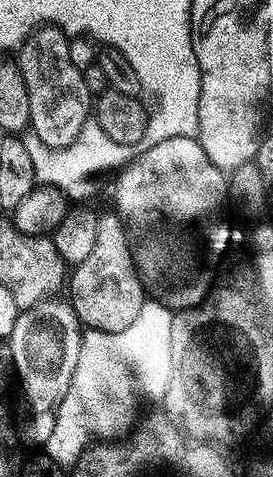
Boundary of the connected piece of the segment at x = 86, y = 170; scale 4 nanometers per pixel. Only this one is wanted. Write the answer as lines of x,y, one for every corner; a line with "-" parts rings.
87,119
82,125
81,132
67,146
53,147
45,144
34,131
26,131
22,135
25,148
28,149
29,156
32,157
35,179
38,183
46,186
55,186
68,199
72,201
83,200
91,197
95,192
93,178
110,170
111,162
107,159
107,154
123,154
124,163
131,162
137,155
143,155
151,147
151,143
146,138
142,138
134,145
119,144
110,139
95,119

